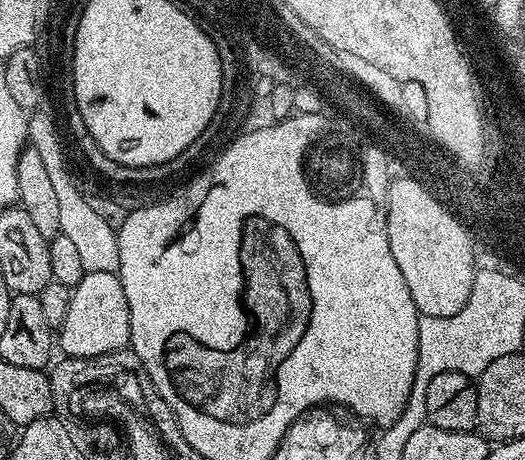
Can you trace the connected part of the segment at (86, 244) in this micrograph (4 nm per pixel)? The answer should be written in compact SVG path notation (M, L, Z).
M34 111L28 117L28 141L40 155L40 163L44 163L44 171L48 171L53 185L56 187L56 199L60 206L61 234L67 236L80 255L85 272L108 271L117 273L120 267L120 247L116 230L108 227L92 207L88 207L88 199L84 199L79 182L74 182L70 169L66 166L66 153L62 150L62 141L58 138L58 125L50 113Z

